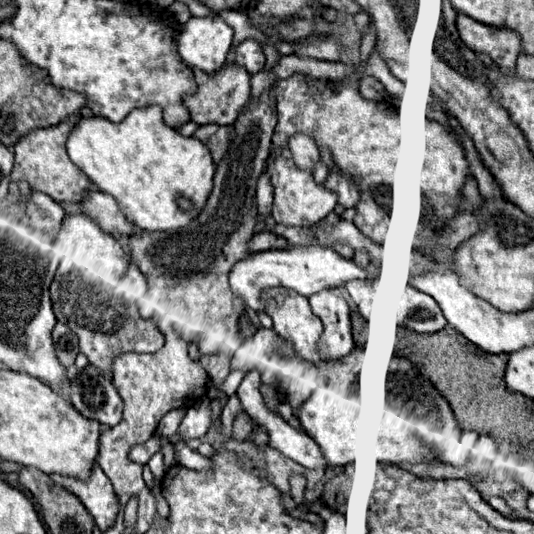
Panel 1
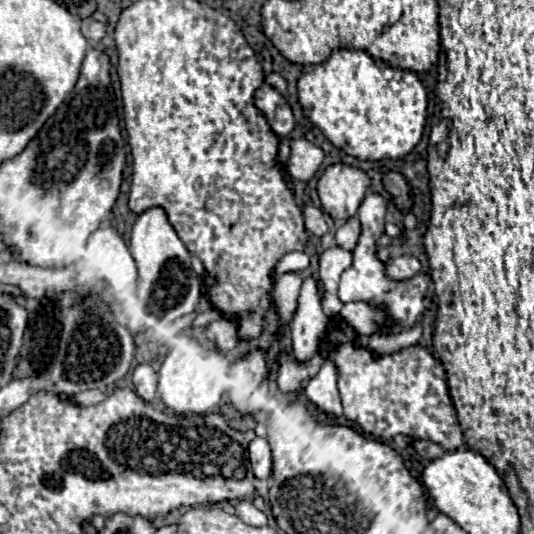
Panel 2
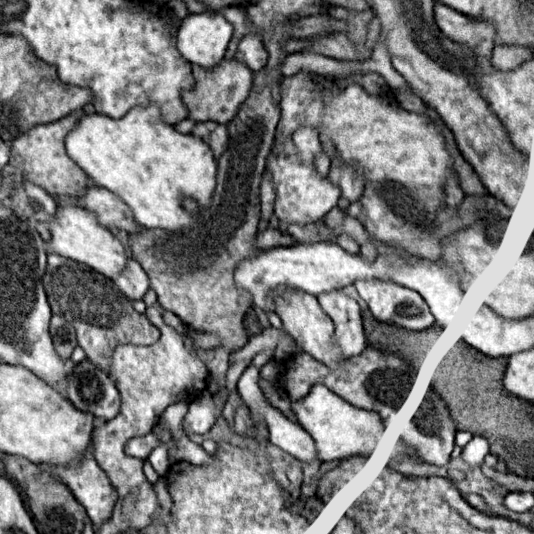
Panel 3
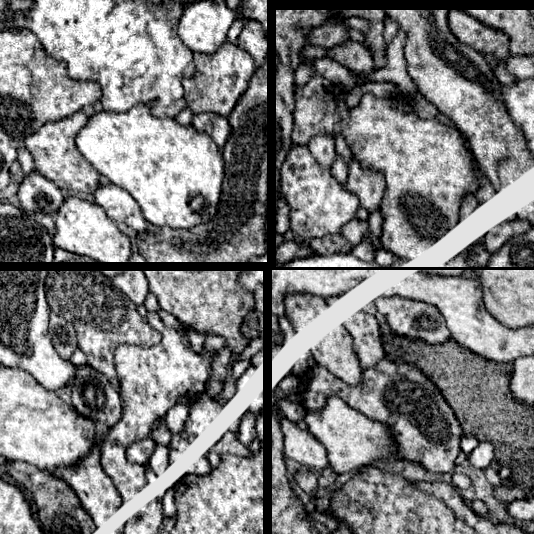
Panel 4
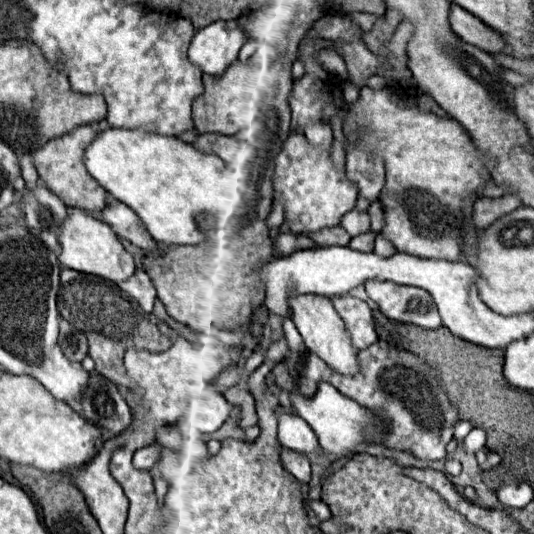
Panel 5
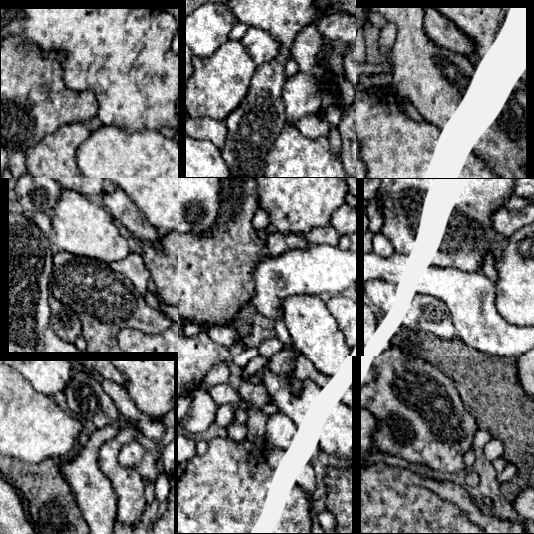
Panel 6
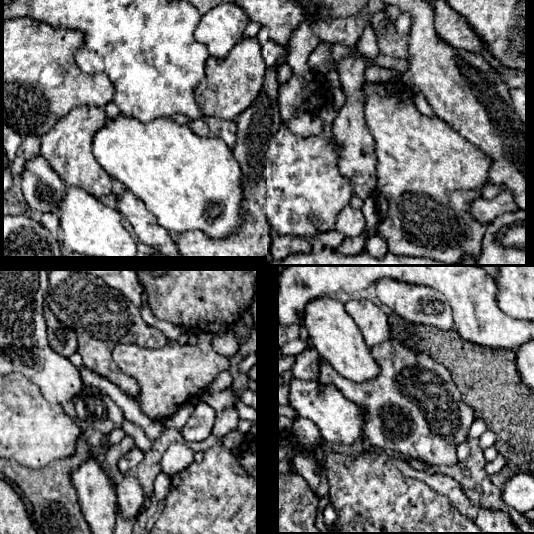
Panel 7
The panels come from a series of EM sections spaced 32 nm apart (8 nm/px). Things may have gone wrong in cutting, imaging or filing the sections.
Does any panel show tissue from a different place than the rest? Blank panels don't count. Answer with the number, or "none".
2

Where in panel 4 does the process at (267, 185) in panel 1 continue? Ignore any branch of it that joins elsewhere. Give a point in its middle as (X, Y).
(283, 221)

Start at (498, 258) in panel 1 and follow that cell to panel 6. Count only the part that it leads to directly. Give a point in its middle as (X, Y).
(533, 289)

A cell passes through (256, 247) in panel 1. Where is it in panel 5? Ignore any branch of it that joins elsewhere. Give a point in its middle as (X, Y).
(287, 244)

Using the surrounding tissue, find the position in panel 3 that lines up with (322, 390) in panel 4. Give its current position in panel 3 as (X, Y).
(306, 377)

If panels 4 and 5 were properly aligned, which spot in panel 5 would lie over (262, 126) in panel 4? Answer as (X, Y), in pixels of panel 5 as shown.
(267, 133)

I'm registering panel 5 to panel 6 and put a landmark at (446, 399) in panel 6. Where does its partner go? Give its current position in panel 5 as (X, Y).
(432, 390)

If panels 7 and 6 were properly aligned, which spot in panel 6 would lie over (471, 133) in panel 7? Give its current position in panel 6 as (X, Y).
(486, 151)

